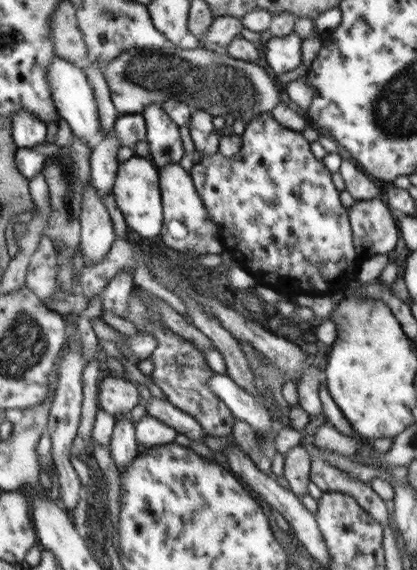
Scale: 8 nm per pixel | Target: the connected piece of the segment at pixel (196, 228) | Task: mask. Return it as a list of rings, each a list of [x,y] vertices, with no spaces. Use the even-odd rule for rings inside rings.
[[[168,164],[163,168],[158,168],[160,174],[160,191],[162,196],[162,209],[164,226],[161,232],[161,241],[167,247],[180,252],[180,255],[198,257],[201,255],[217,254],[221,255],[223,245],[221,244],[219,229],[217,225],[208,217],[203,199],[199,196],[195,188],[190,172],[185,170],[181,164]],[[179,220],[187,228],[185,238],[174,238],[168,232],[168,222]]]

